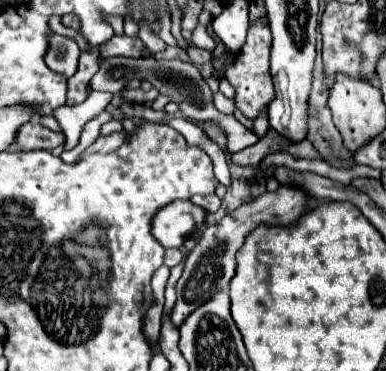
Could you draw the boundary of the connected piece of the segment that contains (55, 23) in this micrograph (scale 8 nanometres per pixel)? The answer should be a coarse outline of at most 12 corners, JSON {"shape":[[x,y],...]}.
{"shape":[[51,16],[53,32],[73,39],[81,53],[87,50],[87,41],[78,31],[64,26],[59,16]]}

